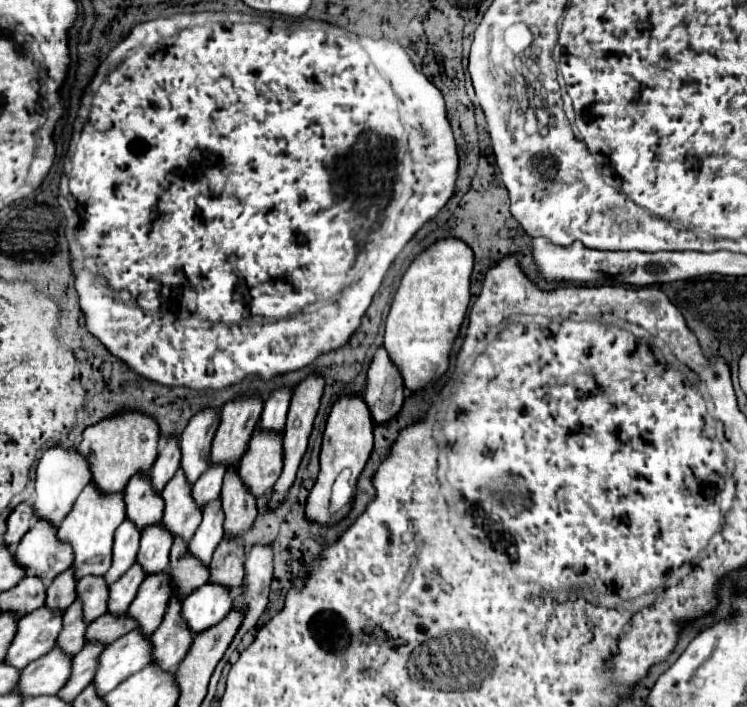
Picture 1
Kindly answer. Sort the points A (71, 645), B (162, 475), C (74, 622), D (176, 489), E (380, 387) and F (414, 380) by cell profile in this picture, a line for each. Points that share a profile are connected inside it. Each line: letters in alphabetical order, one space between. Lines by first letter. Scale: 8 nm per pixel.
A C
B
D
E
F

